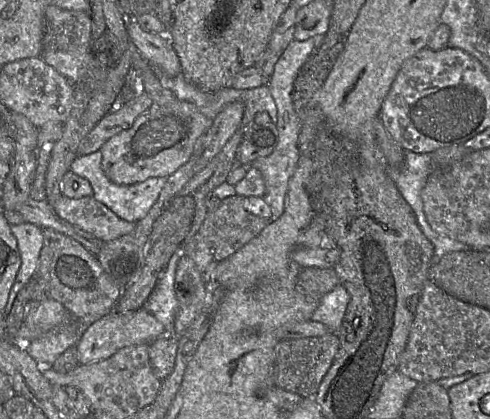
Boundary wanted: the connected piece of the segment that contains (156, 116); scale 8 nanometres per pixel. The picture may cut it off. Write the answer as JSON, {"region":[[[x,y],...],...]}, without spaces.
{"region":[[[179,99],[164,105],[152,102],[130,128],[102,145],[102,170],[110,181],[119,185],[131,185],[151,177],[167,178],[191,159],[196,140],[206,133],[211,122],[190,102]]]}

